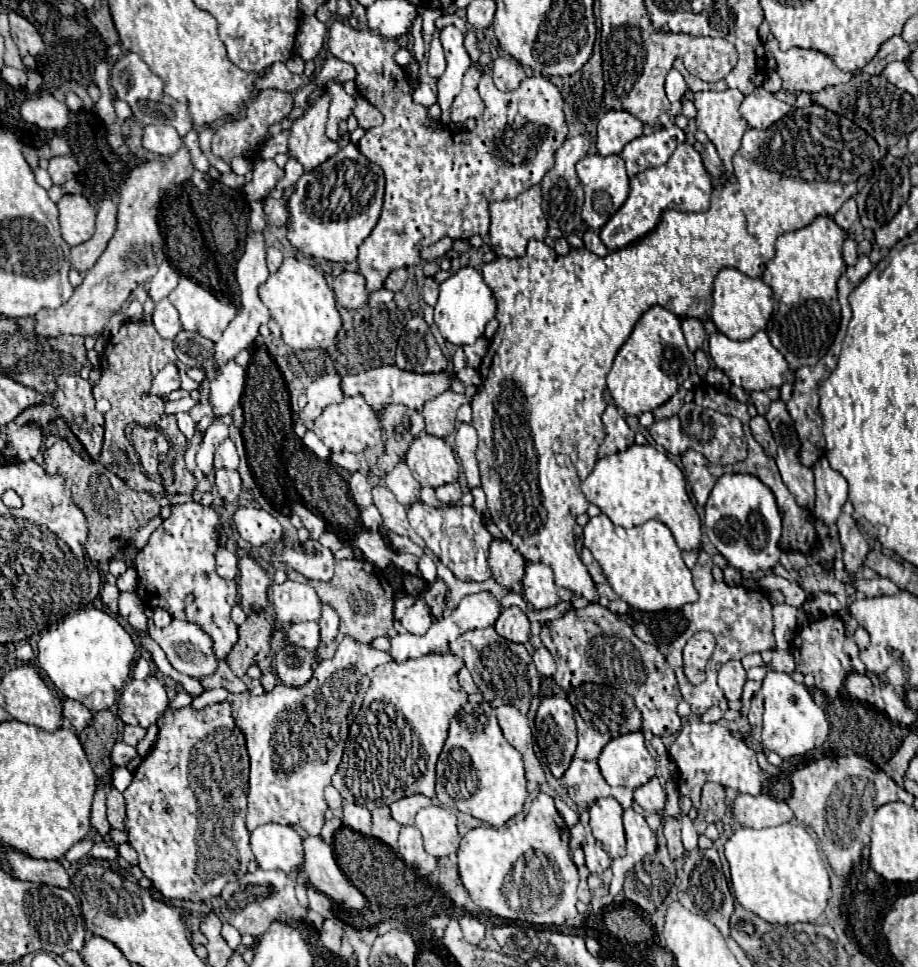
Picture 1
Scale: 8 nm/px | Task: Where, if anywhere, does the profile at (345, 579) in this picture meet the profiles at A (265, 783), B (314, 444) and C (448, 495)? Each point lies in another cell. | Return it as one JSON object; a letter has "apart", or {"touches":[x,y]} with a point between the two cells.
{"A":{"touches":[357,639]},"B":"apart","C":"apart"}

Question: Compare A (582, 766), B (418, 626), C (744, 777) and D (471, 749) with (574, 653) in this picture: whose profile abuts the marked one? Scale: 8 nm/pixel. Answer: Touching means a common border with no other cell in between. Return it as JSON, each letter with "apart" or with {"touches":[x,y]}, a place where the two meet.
{"A":"apart","B":"apart","C":{"touches":[678,730]},"D":"apart"}

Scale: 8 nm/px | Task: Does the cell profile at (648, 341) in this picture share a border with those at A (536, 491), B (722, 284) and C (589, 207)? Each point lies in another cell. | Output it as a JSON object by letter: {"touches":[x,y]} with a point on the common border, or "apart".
{"A":{"touches":[628,337]},"B":"apart","C":"apart"}

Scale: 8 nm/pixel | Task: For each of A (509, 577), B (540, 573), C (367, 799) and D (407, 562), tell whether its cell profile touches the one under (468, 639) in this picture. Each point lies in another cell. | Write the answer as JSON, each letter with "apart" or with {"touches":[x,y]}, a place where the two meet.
{"A":"apart","B":"apart","C":{"touches":[458,655]},"D":"apart"}

